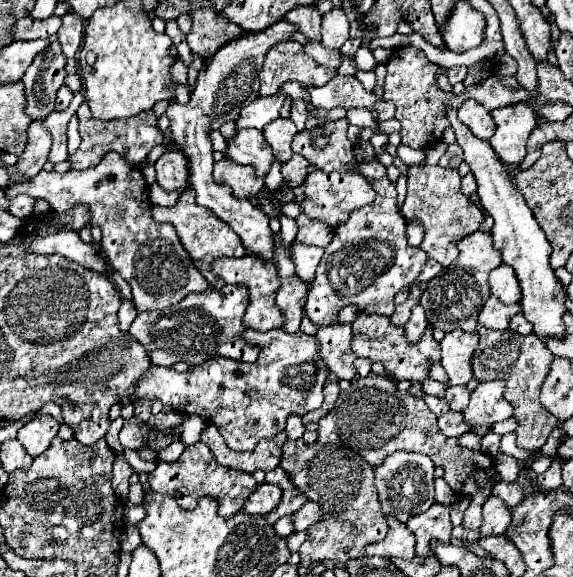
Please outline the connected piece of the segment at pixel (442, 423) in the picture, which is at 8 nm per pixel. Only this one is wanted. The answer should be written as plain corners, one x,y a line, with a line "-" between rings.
447,412
439,418
439,430
445,436
461,436
463,432
469,430
469,426
463,422
461,412

